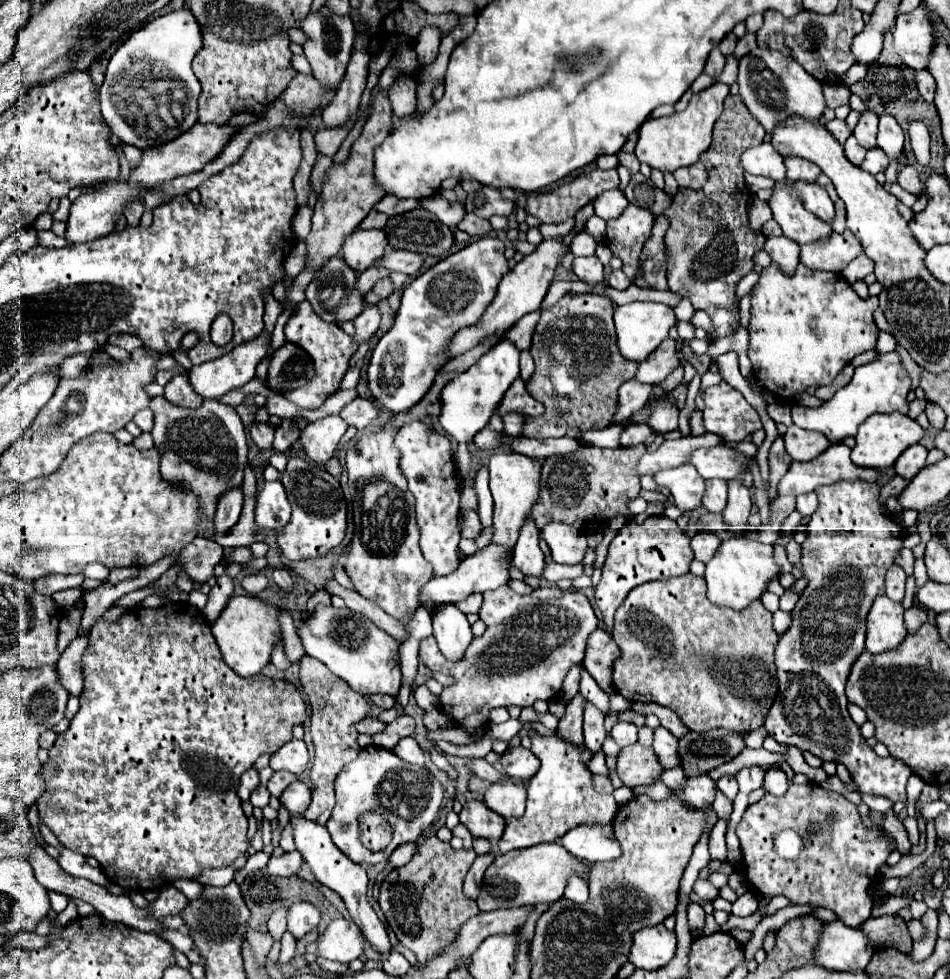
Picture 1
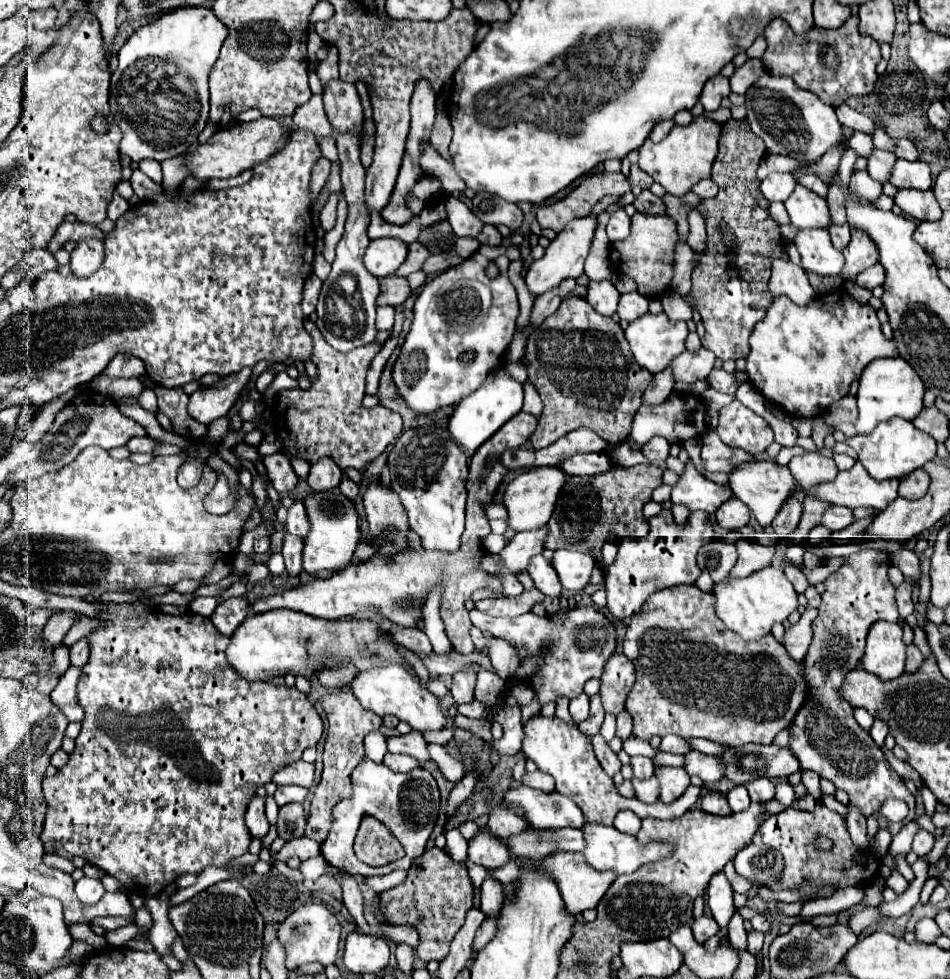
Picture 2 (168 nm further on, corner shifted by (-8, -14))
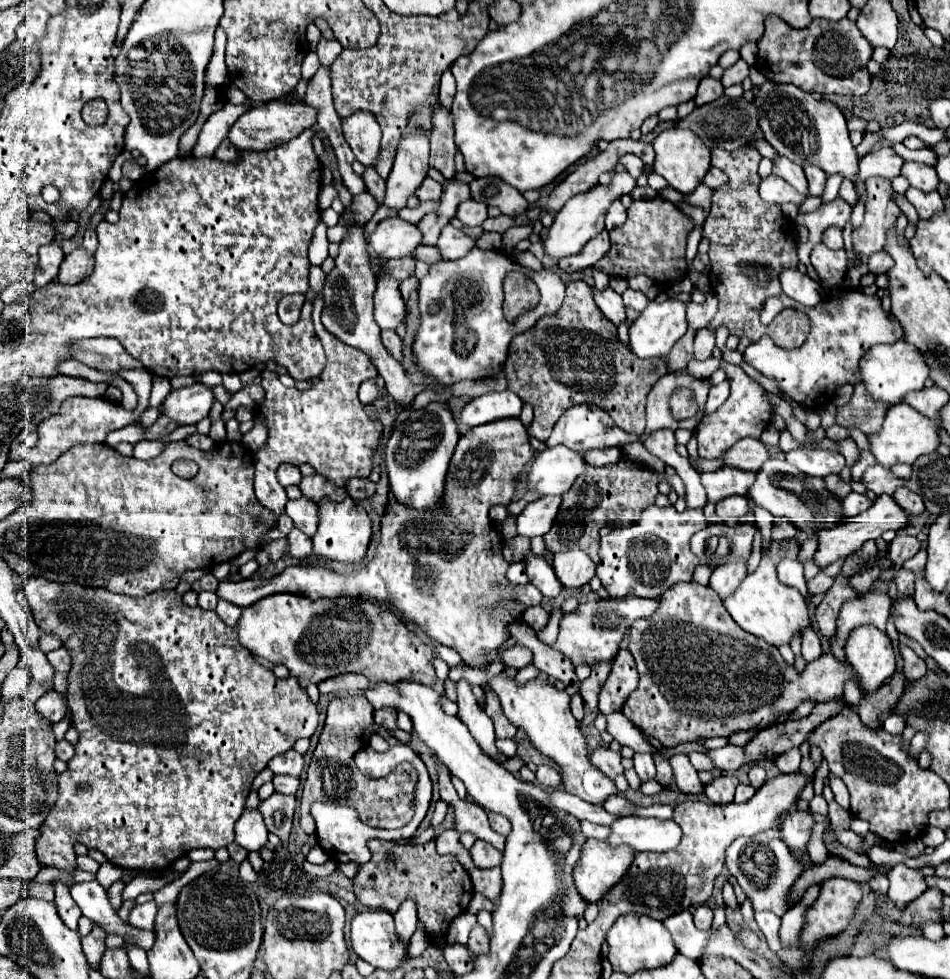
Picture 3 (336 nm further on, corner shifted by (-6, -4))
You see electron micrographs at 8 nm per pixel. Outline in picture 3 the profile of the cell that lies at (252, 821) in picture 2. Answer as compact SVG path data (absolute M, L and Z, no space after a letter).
M256 808L244 810L240 820L236 822L236 842L242 848L246 848L248 852L260 850L268 842L266 834L268 834L268 830L266 830L264 818L260 816L260 812Z

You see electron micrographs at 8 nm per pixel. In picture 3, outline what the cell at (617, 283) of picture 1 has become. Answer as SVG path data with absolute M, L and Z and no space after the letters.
M628 288L628 290L622 294L622 298L624 298L626 308L634 308L634 310L638 310L638 312L642 312L642 310L646 308L646 304L650 302L642 292L632 290L632 288Z

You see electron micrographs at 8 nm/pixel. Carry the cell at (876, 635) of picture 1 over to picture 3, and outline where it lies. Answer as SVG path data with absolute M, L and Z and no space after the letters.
M872 624L858 626L850 632L846 642L846 660L858 674L864 692L880 688L896 670L890 636Z

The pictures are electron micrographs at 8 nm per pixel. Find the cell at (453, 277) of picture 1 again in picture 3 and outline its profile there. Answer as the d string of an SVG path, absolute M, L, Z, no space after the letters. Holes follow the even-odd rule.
M476 246L460 260L442 260L432 264L428 276L424 276L418 286L420 326L412 342L412 354L418 370L424 378L432 378L444 386L498 374L504 366L508 344L514 334L528 330L546 312L556 312L564 300L564 288L566 286L556 272L530 272L496 250L480 250ZM510 270L524 272L540 290L538 306L524 312L512 324L502 316L502 282Z

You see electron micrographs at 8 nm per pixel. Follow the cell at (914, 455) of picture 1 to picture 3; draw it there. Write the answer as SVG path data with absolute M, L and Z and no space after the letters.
M904 486L896 488L894 498L896 498L896 500L900 502L900 506L902 506L906 512L910 512L912 516L918 516L918 514L924 512L924 500L922 500L922 496L920 496L920 494L914 494L912 490L908 490L908 488L904 488Z

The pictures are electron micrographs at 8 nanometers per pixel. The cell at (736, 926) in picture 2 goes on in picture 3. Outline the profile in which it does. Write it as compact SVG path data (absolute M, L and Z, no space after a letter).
M726 882L726 884L724 884L724 890L722 890L722 892L724 892L724 904L726 904L726 908L728 908L728 910L732 910L732 912L736 912L736 910L740 908L740 902L736 900L734 888L732 888L732 886Z

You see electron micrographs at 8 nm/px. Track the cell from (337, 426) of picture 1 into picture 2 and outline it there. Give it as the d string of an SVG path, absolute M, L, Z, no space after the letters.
M322 458L316 464L312 464L306 482L310 484L312 492L322 492L336 488L340 480L342 480L342 470L330 458Z

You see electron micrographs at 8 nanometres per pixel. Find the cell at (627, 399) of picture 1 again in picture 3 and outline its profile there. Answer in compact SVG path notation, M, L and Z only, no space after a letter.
M688 330L684 338L678 340L678 344L672 348L672 352L668 352L668 356L664 356L668 372L676 372L676 370L684 370L686 364L692 360L692 340L694 340L696 330Z

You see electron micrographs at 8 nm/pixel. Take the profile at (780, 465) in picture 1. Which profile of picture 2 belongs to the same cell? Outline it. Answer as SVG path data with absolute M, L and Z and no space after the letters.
M796 492L786 504L784 508L780 510L780 514L774 518L772 526L774 526L774 532L780 540L786 540L786 536L790 536L798 522L800 522L800 516L802 516L802 502L804 502L804 494L802 492Z

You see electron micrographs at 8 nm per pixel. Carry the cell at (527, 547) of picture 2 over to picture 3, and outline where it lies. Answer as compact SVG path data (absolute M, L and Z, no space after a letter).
M544 496L544 498L538 498L536 502L530 502L516 518L518 536L526 536L526 538L544 536L552 528L558 506L560 506L558 496Z

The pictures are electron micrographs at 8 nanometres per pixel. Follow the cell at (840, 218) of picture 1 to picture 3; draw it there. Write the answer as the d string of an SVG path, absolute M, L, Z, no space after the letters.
M830 226L830 228L826 228L824 234L822 234L822 242L824 242L828 248L832 248L832 250L840 250L840 248L844 248L842 228L838 228L838 226Z

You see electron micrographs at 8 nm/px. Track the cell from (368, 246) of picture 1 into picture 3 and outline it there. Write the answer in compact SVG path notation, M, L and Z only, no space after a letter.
M398 216L386 218L370 234L368 244L370 248L374 248L378 258L402 258L408 256L420 244L420 230L414 224L400 220Z

